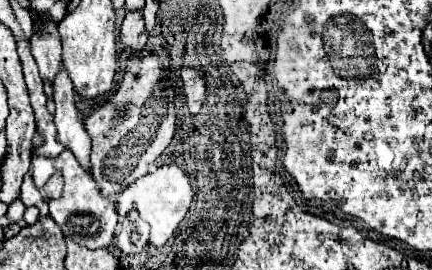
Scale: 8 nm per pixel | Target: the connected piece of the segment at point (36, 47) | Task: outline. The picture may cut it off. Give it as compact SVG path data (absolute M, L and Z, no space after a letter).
M43 19L33 27L29 43L41 77L53 81L53 77L61 69L61 37L57 35L57 23Z

